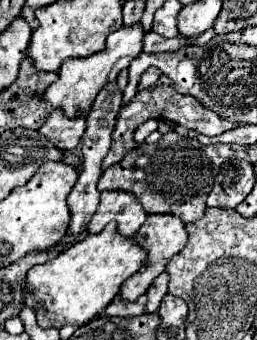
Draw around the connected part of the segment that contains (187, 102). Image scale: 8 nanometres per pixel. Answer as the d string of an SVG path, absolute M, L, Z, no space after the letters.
M162 75L156 85L138 91L136 97L134 97L128 105L124 105L124 107L120 109L120 113L118 113L118 117L116 117L116 127L114 127L114 133L112 133L112 147L110 147L110 151L108 151L106 159L104 159L104 169L110 167L110 165L114 165L114 163L118 163L118 161L122 161L124 155L126 155L130 149L136 147L136 143L134 143L134 139L132 139L132 133L134 133L134 129L136 129L140 123L144 123L144 121L148 121L148 119L162 119L162 121L168 121L168 123L174 123L174 125L184 125L184 127L194 129L194 131L200 131L200 133L204 133L204 135L220 135L220 133L224 133L224 131L228 131L228 129L234 129L234 127L240 125L240 123L236 123L236 121L222 119L222 117L216 115L214 111L206 109L206 107L204 107L202 103L198 103L198 99L194 99L192 95L180 95L180 93L174 89L174 83L172 83L166 75Z

